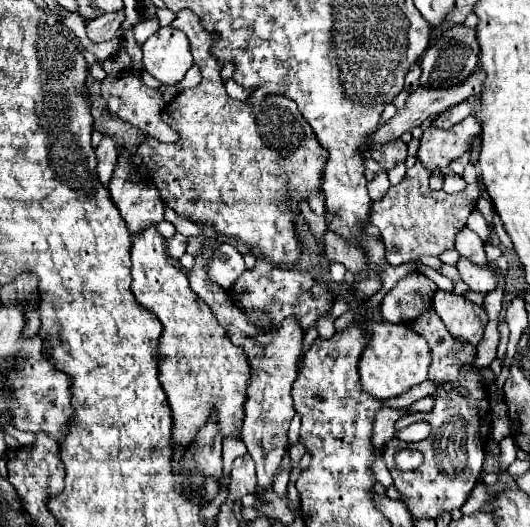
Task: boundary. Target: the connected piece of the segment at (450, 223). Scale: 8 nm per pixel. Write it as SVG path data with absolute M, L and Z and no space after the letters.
M417 162L413 168L407 170L405 178L397 186L391 186L389 188L389 192L385 194L383 200L379 200L379 202L375 202L371 206L371 224L379 228L381 238L385 242L385 248L387 248L387 254L385 254L387 256L387 262L393 264L393 266L403 264L403 262L417 260L421 256L439 256L445 250L453 248L455 246L455 236L467 224L467 218L475 210L477 200L479 198L489 198L485 194L483 186L477 184L477 182L465 186L465 190L461 190L457 194L447 194L443 190L431 190L429 178L431 178L431 172L421 162Z

